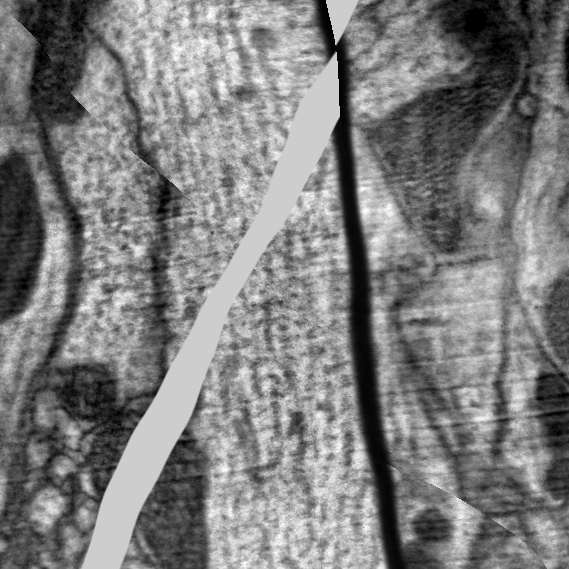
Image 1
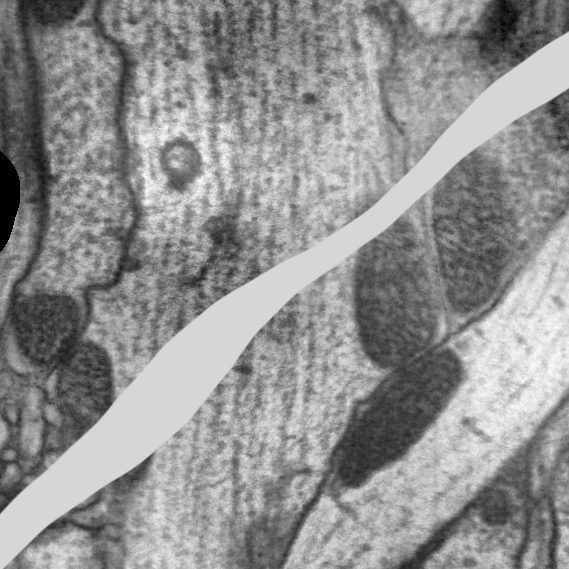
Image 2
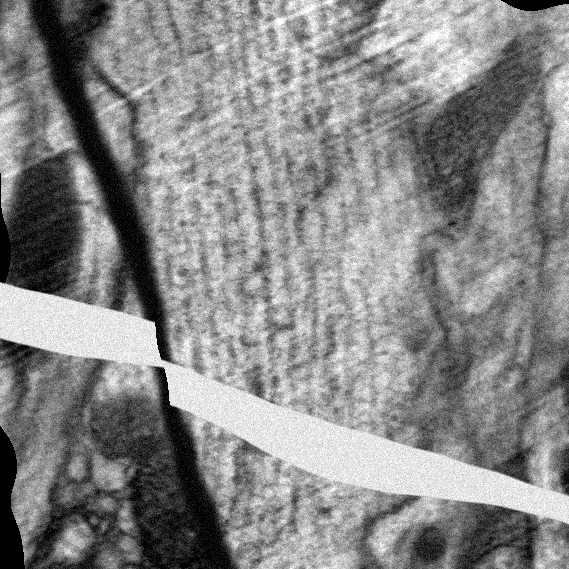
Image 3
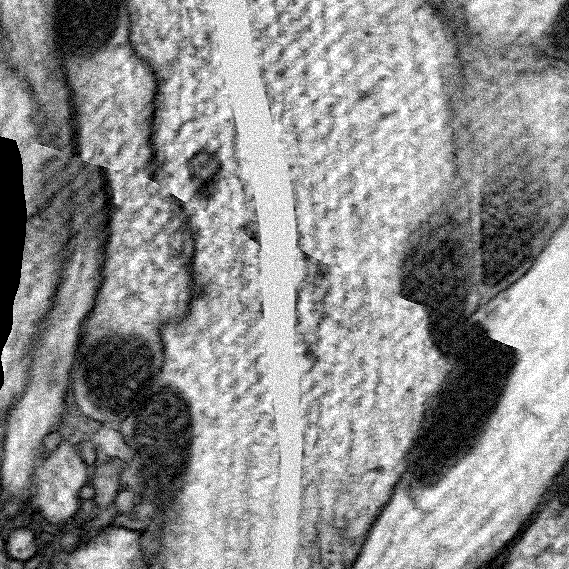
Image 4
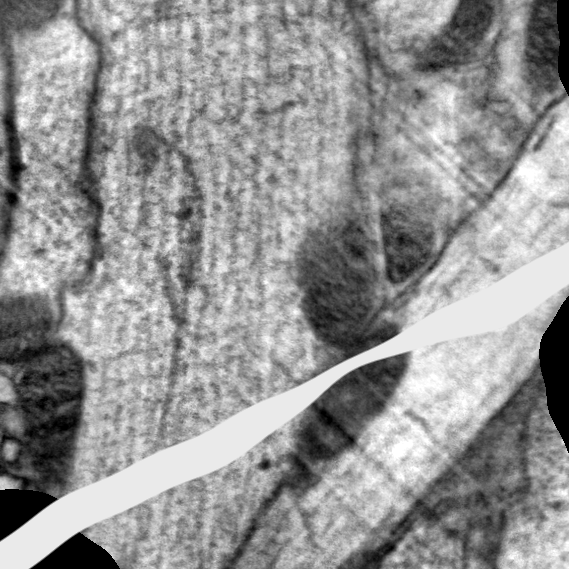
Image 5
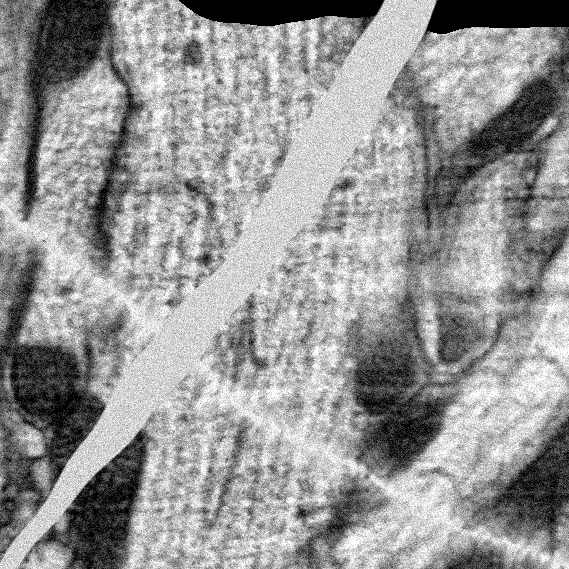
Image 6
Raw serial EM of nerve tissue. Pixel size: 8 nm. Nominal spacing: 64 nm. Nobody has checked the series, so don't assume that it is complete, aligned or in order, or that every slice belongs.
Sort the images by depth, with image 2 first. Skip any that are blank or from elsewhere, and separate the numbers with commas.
2, 4, 5, 6, 3, 1

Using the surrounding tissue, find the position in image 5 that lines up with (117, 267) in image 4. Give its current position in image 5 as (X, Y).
(22, 224)

